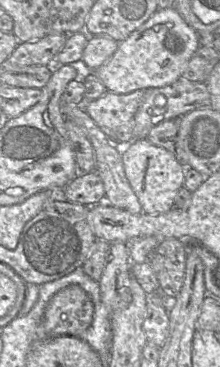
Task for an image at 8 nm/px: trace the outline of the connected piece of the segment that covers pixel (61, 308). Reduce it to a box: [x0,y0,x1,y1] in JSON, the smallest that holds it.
[42,285,94,336]

